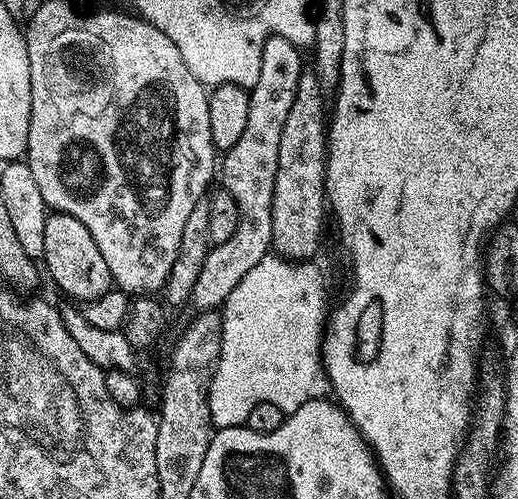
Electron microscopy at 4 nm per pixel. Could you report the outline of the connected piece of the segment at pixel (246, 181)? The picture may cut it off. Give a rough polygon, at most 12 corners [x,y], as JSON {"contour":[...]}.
{"contour":[[272,35],[241,139],[221,157],[236,230],[190,304],[213,311],[272,252],[281,130],[305,72]]}

